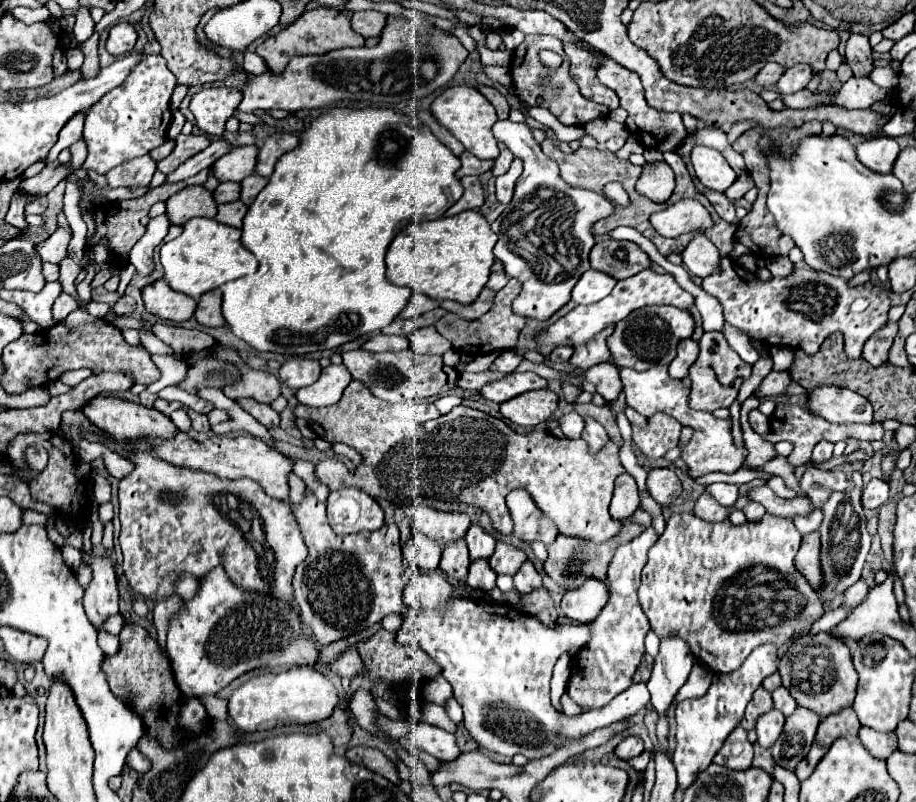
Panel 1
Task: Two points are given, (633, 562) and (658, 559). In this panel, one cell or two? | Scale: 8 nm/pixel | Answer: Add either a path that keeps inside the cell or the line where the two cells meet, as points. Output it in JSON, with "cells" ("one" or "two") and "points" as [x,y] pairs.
{"cells":"two","points":[[650,631],[649,619],[646,619],[641,605],[638,603],[638,589],[640,577],[648,558],[648,551],[657,542],[658,537]]}

